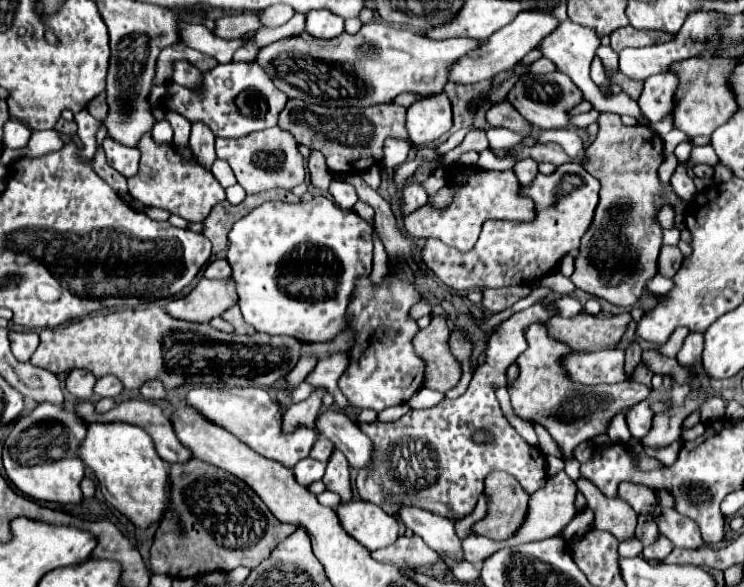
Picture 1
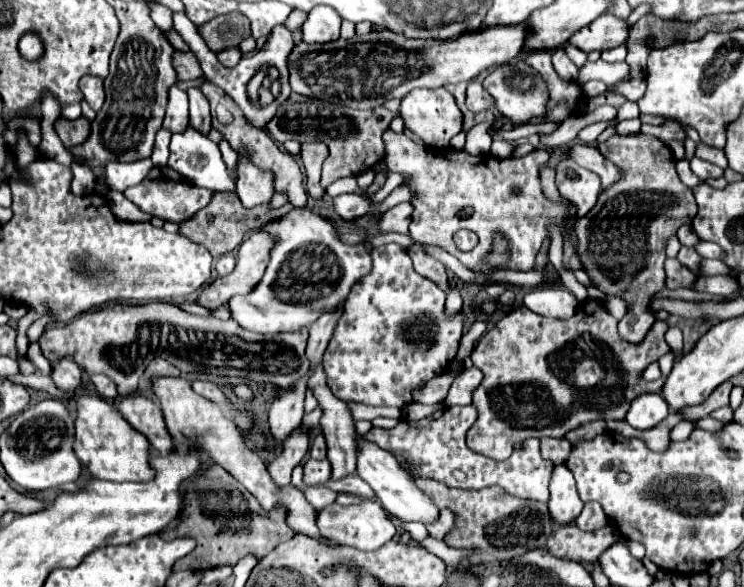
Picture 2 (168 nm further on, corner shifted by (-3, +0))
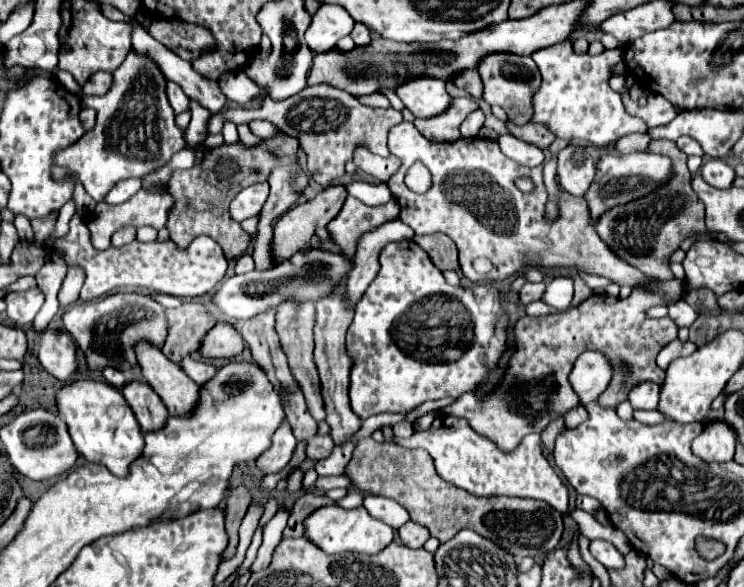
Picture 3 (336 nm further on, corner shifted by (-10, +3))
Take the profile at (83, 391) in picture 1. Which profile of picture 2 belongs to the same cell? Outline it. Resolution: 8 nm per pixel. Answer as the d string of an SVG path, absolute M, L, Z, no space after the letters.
M61 359L53 365L53 373L51 379L55 381L55 385L67 393L73 393L79 385L81 385L81 375L83 371L79 369L79 365L75 365L75 361L71 359Z

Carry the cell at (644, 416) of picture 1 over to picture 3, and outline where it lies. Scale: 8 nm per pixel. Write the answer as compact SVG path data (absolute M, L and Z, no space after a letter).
M640 382L638 386L634 386L630 390L628 400L638 410L656 410L658 408L658 394L660 394L660 386L658 384Z

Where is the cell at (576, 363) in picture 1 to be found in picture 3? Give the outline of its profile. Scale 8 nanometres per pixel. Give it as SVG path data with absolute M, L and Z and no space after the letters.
M674 340L674 342L670 342L660 354L658 354L658 364L662 366L662 370L666 370L668 368L668 364L672 362L672 360L676 360L676 358L680 358L680 356L688 356L688 354L692 354L696 350L696 344L694 342L680 342L680 340Z

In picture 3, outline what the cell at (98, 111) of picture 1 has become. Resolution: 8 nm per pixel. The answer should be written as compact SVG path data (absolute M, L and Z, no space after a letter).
M98 71L93 74L82 86L82 92L86 95L104 95L112 85L113 76L106 71Z

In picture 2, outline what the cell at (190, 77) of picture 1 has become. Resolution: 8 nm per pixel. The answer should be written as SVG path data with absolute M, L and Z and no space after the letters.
M203 81L203 85L199 87L201 91L203 91L203 95L207 97L207 101L211 103L211 115L213 115L213 129L217 129L217 131L221 131L223 133L223 137L231 143L231 147L237 151L243 151L243 153L247 153L247 155L251 155L251 159L253 159L253 163L259 167L259 169L265 169L265 171L273 171L275 173L275 191L285 191L287 193L287 197L289 197L289 203L293 205L293 207L305 207L307 205L307 193L305 193L305 189L303 189L303 183L301 183L301 179L303 179L303 175L301 175L301 171L299 171L299 165L297 165L297 161L289 155L289 153L285 153L283 149L279 149L277 147L277 143L265 133L265 131L261 131L261 129L255 129L255 127L251 127L245 119L243 119L243 113L241 113L241 109L231 101L231 97L227 97L227 93L223 91L223 89L219 89L217 85L213 85L211 81Z

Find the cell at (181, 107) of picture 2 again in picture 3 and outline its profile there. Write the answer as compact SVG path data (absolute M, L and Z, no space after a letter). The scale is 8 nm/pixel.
M176 82L166 84L166 96L168 96L168 102L170 102L170 106L174 108L176 114L188 110L188 96L180 90L180 86Z

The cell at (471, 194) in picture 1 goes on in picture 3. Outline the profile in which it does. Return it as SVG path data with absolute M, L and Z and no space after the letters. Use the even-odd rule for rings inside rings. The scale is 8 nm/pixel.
M400 122L388 134L388 148L400 158L402 166L392 176L392 196L400 204L400 218L414 234L442 232L454 240L460 254L460 266L472 282L492 282L508 278L520 268L556 268L574 266L586 274L600 274L620 286L638 286L648 278L634 270L628 262L622 262L608 246L598 238L590 226L590 210L584 198L562 192L560 218L554 224L546 224L546 188L542 182L542 166L524 168L504 156L496 140L490 138L460 138L454 142L430 142L412 122ZM414 162L424 162L432 172L432 186L424 194L414 194L404 184L404 174ZM528 176L534 182L530 194L520 192L514 180ZM486 258L492 268L488 274L474 270L474 260Z

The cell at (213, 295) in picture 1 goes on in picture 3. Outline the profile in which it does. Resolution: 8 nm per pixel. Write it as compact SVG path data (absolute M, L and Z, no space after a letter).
M328 186L324 192L316 194L312 200L296 204L284 216L280 216L278 222L274 224L274 240L272 240L274 260L280 264L282 260L286 260L292 254L296 254L304 244L310 244L310 238L314 236L314 232L318 228L326 228L326 224L332 218L336 218L336 214L340 212L346 196L348 196L348 192L346 192L344 186Z

